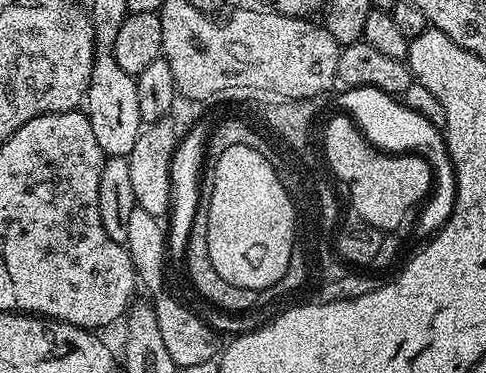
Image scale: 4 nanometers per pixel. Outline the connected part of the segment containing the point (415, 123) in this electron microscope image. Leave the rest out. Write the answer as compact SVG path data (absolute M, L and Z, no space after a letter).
M356 87L346 88L342 90L336 98L336 104L339 111L349 116L365 138L375 148L391 154L408 154L413 152L415 155L422 155L430 163L432 171L432 189L429 197L421 205L417 213L416 226L414 228L415 234L420 237L420 240L427 239L438 232L439 229L446 224L451 212L455 206L455 194L457 192L457 173L454 170L454 164L451 162L450 152L447 150L445 135L439 128L432 126L426 118L416 114L414 110L409 110L406 104L403 104L397 97L388 95L384 91L376 90L375 87Z

